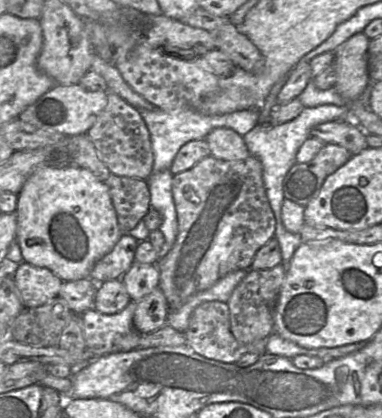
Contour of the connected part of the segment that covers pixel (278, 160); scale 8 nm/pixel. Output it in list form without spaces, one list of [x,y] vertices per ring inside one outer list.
[[[319,105],[316,107],[304,108],[303,111],[293,120],[281,125],[257,124],[252,130],[244,135],[244,142],[247,145],[250,155],[256,157],[262,164],[263,183],[270,206],[273,210],[276,229],[274,238],[277,239],[281,249],[282,264],[287,265],[295,251],[303,243],[299,234],[293,234],[286,230],[281,218],[283,201],[283,182],[291,167],[297,163],[296,155],[301,145],[311,137],[312,129],[326,122],[345,121],[355,125],[350,110],[345,106]]]

